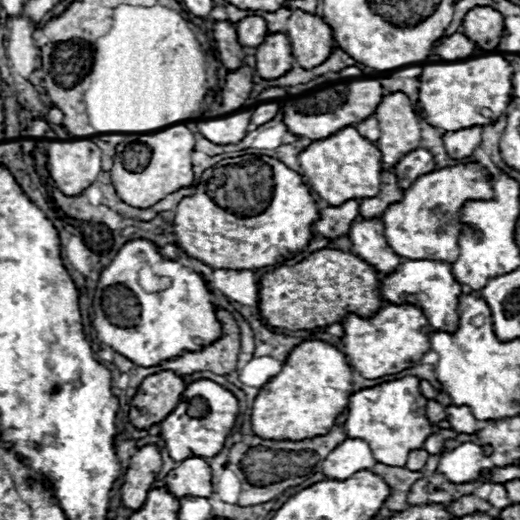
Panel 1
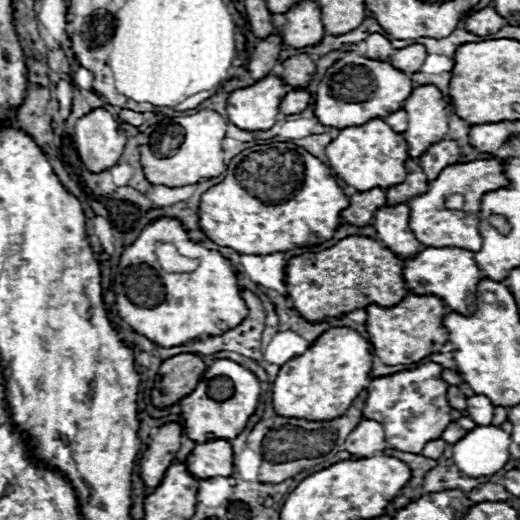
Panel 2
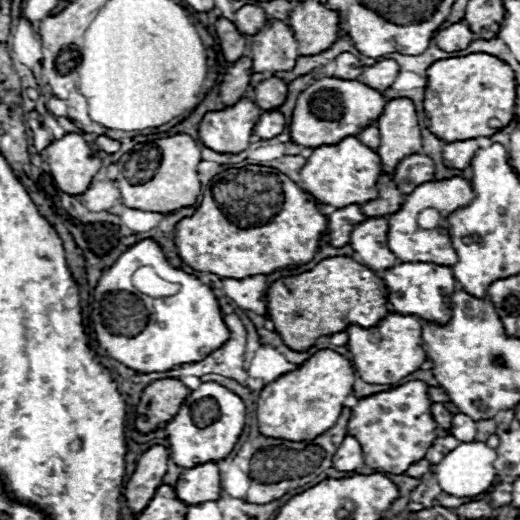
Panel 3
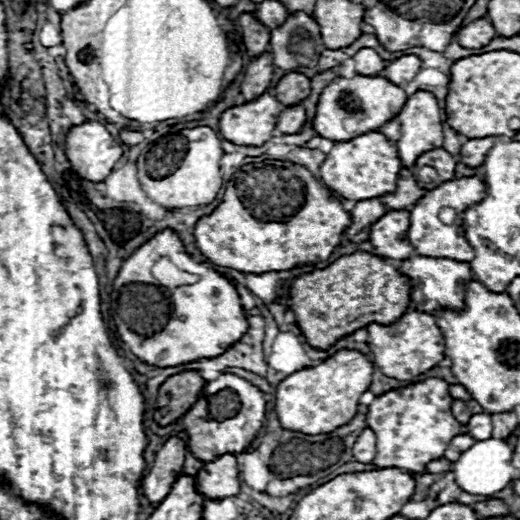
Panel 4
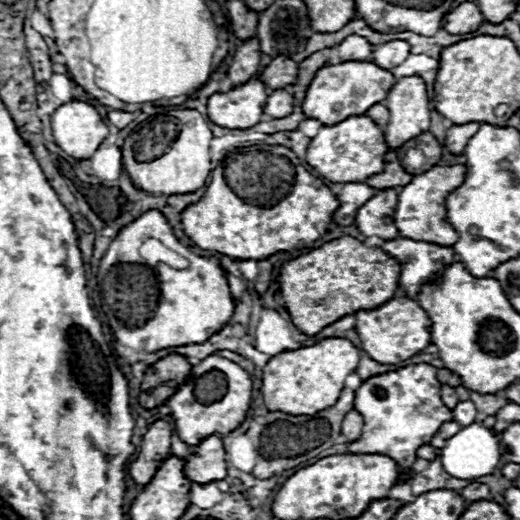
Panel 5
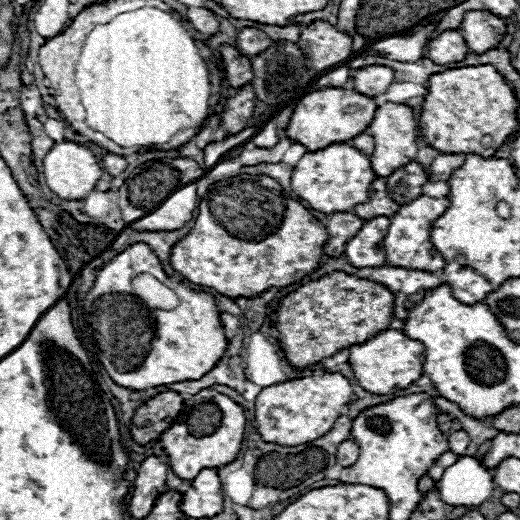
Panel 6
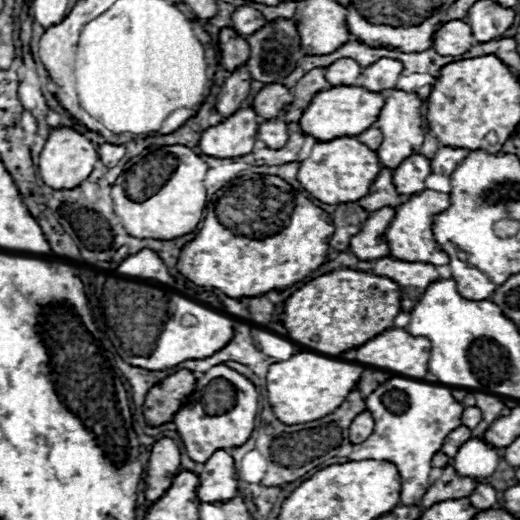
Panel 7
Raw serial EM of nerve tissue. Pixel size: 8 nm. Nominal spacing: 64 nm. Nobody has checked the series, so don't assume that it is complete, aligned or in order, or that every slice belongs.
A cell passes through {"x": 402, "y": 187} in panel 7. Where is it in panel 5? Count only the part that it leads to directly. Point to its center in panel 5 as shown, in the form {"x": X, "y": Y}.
{"x": 432, "y": 149}

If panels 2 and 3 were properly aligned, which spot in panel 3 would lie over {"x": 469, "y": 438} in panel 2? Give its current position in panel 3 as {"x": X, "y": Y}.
{"x": 452, "y": 455}

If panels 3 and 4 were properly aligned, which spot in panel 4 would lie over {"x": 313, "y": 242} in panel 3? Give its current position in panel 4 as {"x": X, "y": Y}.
{"x": 332, "y": 237}

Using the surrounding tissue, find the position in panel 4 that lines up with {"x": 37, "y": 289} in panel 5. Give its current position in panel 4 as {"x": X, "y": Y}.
{"x": 52, "y": 307}

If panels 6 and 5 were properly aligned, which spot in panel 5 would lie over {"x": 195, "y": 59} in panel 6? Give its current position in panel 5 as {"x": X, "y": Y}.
{"x": 204, "y": 15}

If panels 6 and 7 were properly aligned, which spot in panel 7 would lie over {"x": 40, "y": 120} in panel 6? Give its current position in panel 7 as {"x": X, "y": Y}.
{"x": 37, "y": 113}

